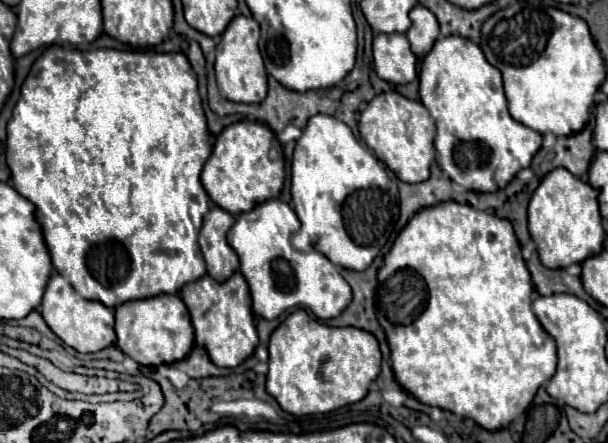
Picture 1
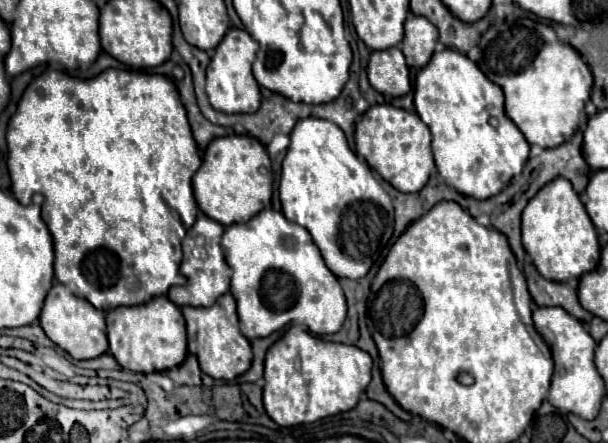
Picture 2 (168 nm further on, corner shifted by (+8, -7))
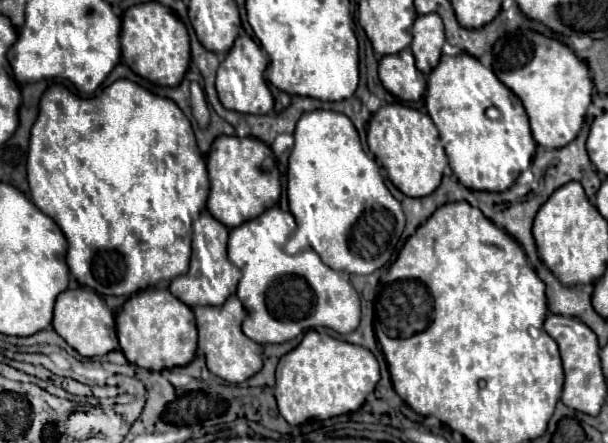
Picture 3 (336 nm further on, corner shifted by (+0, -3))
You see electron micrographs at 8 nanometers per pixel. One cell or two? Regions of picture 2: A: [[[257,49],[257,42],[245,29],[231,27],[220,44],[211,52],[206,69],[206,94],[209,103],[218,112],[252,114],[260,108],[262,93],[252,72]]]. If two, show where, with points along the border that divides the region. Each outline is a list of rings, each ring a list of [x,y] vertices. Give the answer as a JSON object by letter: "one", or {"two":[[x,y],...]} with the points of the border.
{"A":"one"}

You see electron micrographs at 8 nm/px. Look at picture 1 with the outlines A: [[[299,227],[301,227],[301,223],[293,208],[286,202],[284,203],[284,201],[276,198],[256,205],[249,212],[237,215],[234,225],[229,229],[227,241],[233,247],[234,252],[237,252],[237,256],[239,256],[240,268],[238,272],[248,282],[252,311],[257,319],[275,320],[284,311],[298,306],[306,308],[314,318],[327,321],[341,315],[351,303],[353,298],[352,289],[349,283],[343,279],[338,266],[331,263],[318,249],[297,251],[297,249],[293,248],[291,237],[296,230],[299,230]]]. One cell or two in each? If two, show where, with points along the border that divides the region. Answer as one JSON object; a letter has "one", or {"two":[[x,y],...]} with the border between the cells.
{"A":"one"}

